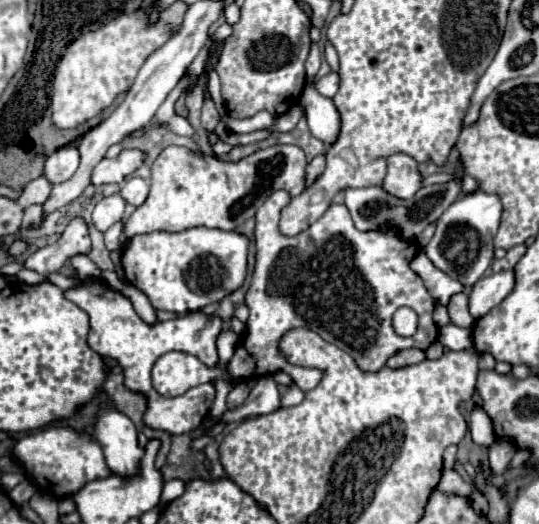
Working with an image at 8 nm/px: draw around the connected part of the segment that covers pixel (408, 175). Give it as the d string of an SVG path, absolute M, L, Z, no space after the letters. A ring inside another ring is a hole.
M392 154L386 158L388 172L382 180L382 190L400 198L408 200L420 190L420 174L418 174L418 162L406 154Z

